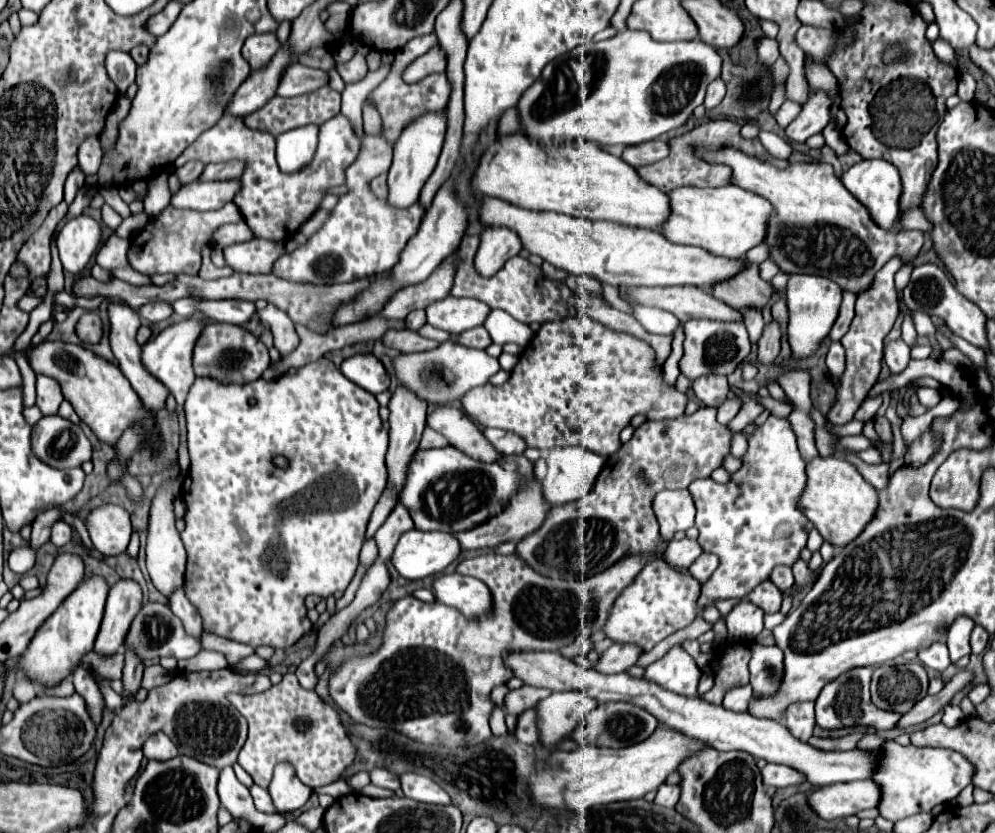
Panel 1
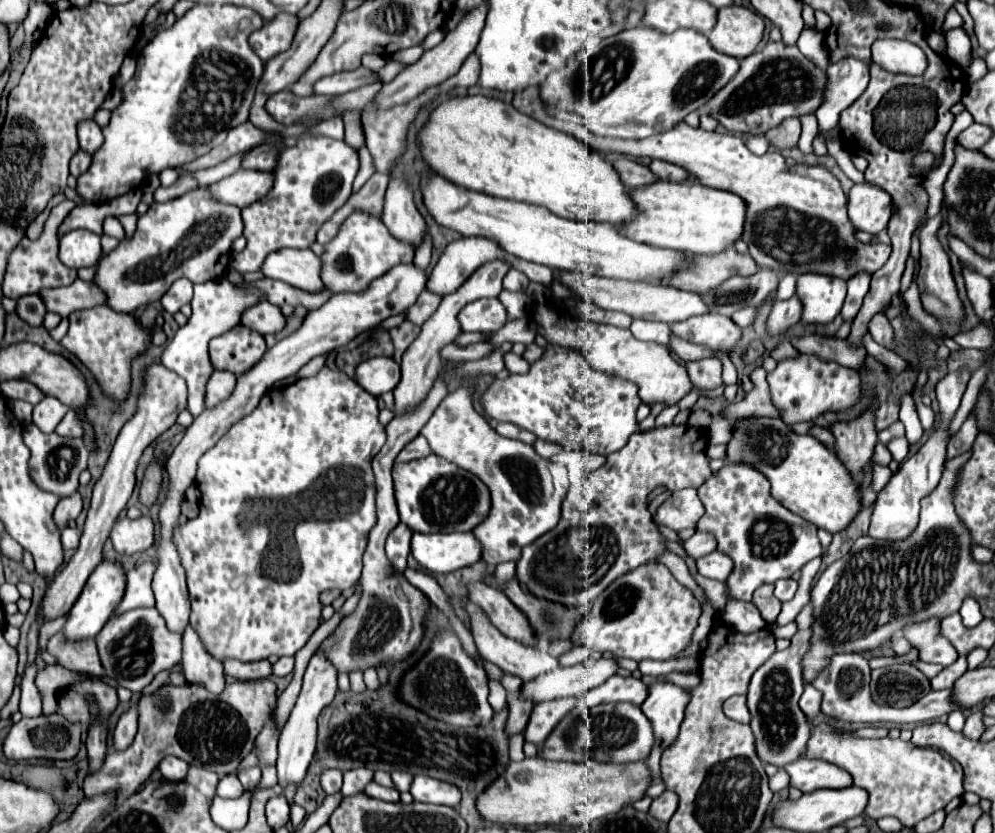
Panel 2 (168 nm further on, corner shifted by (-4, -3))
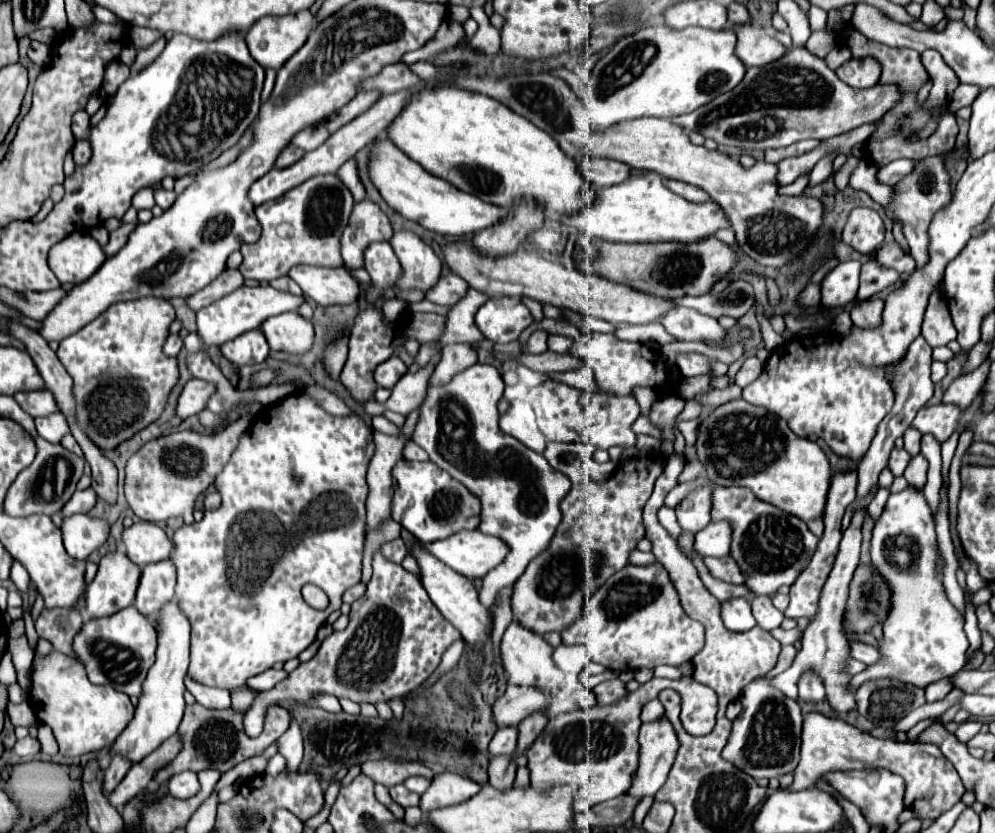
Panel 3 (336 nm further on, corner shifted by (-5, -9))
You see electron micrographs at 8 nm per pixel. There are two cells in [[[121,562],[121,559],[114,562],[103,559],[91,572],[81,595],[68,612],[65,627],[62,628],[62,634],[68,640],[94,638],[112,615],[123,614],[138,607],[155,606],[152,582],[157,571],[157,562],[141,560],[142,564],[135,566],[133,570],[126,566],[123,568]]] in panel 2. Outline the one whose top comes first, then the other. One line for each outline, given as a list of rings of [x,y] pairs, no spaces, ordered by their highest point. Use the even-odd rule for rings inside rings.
[[[122,560],[111,562],[103,561],[95,567],[95,570],[89,575],[83,591],[73,607],[68,612],[67,622],[62,628],[62,634],[68,640],[80,640],[84,638],[94,638],[105,626],[109,618],[112,618],[115,610],[119,607],[126,590],[126,566],[123,568]]]
[[[141,560],[142,564],[126,571],[126,590],[123,600],[114,615],[123,614],[138,607],[154,607],[155,597],[152,582],[157,571],[157,562]]]

